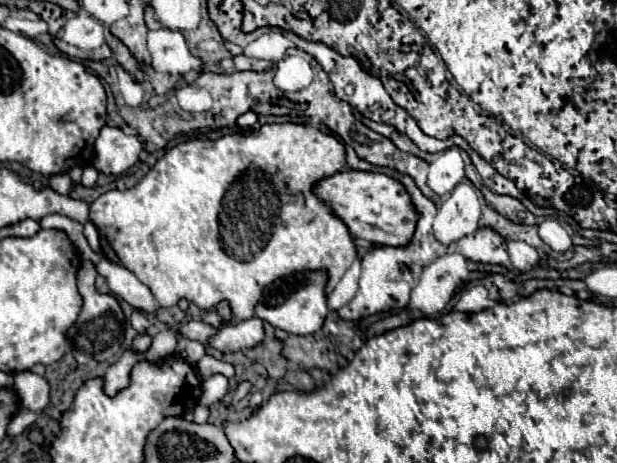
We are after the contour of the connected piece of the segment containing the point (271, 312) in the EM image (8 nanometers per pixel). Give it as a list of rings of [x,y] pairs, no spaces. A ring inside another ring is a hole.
[[[301,272],[291,274],[281,280],[275,280],[263,290],[263,298],[255,306],[255,318],[269,322],[275,328],[281,328],[289,334],[313,334],[321,328],[323,318],[327,314],[327,298],[325,298],[325,272]]]

